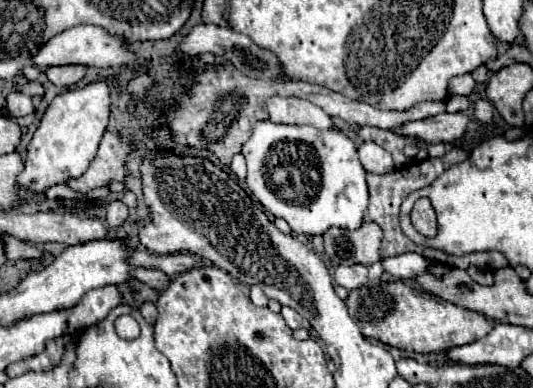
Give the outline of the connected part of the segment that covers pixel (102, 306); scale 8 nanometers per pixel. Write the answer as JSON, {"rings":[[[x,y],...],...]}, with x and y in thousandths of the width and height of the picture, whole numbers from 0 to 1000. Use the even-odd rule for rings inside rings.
{"rings":[[[201,735],[201,740],[163,750],[163,760],[156,760],[156,771],[133,796],[129,858],[141,858],[152,843],[193,827],[201,807],[223,781],[231,781],[231,760],[220,735]]]}

